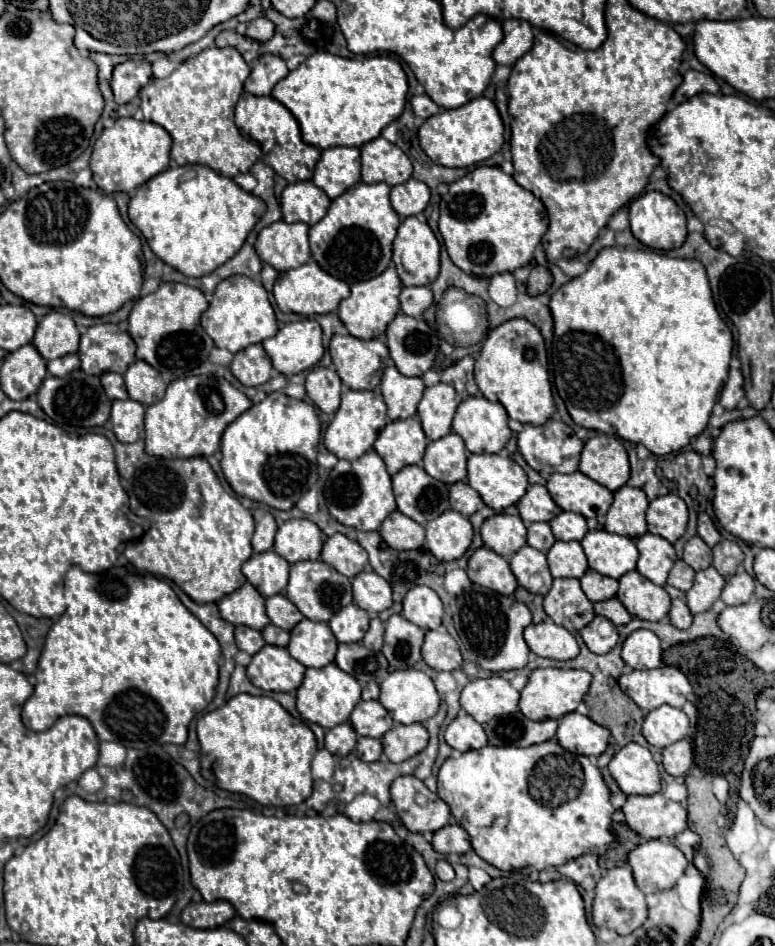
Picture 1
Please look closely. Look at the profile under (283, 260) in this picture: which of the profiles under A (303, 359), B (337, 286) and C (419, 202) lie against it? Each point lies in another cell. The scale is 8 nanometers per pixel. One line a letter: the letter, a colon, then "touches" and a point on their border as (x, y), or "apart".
A: apart
B: touches (295, 267)
C: apart

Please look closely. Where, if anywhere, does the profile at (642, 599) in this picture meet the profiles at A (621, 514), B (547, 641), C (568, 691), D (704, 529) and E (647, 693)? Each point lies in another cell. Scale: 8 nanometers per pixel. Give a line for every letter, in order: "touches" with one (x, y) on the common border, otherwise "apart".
A: apart
B: apart
C: apart
D: apart
E: apart

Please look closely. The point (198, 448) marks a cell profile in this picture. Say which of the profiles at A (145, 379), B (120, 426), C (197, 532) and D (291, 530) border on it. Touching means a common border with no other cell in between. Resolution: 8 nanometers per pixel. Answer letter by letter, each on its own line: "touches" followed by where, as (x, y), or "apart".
A: touches (161, 398)
B: touches (143, 422)
C: touches (179, 458)
D: apart

